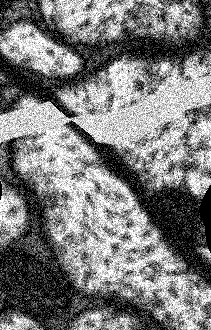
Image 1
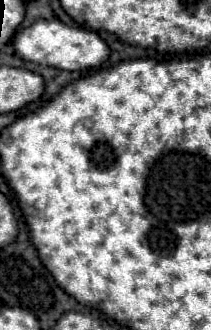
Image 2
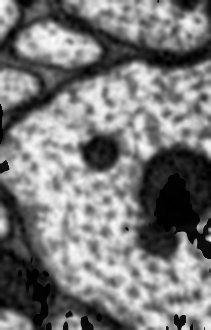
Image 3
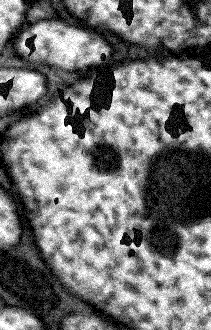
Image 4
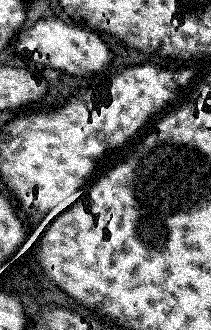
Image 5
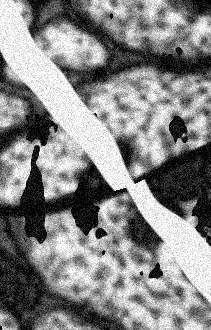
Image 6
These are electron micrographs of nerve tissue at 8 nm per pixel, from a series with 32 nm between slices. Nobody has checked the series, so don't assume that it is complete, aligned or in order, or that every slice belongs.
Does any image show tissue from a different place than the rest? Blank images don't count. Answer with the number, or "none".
none

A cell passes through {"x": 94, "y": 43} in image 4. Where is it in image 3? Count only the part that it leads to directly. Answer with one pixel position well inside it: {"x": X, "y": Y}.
{"x": 48, "y": 42}

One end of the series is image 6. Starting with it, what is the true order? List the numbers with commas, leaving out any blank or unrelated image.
6, 3, 1, 5, 2, 4

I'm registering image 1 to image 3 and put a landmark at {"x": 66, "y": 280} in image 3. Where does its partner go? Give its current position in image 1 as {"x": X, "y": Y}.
{"x": 84, "y": 278}

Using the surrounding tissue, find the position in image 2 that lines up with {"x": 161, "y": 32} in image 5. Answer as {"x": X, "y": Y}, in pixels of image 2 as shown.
{"x": 155, "y": 26}

